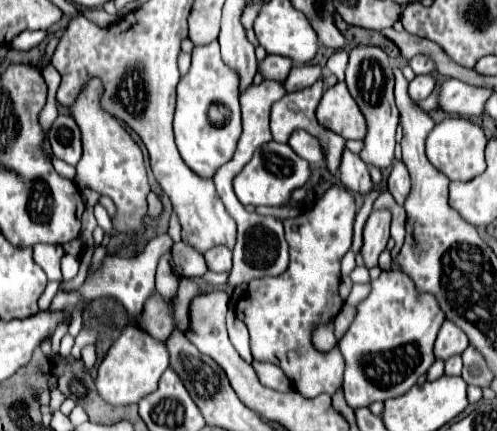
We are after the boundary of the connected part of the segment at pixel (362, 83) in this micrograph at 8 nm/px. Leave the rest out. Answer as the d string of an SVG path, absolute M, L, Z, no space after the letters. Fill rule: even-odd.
M354 47L346 67L346 85L366 119L366 135L362 139L364 147L358 155L370 167L384 171L394 161L394 135L398 125L398 107L394 103L394 67L390 65L388 53L380 47Z

